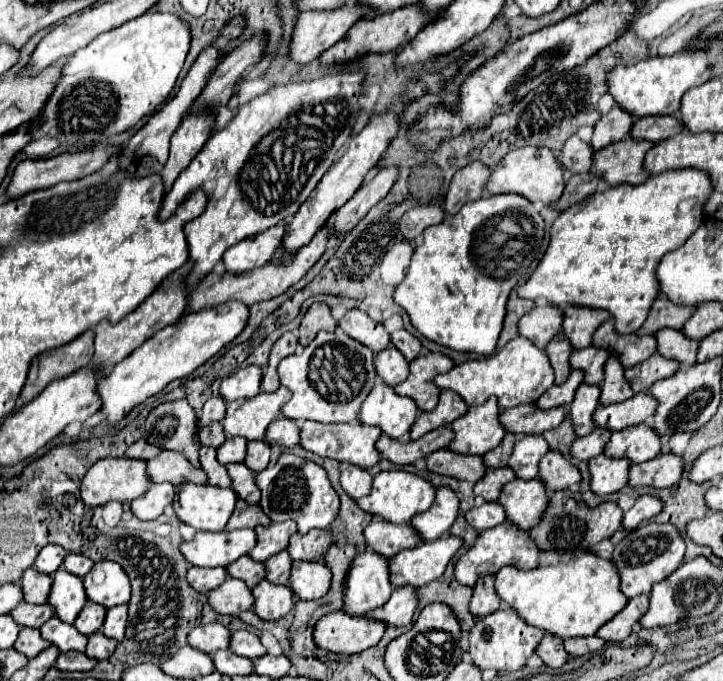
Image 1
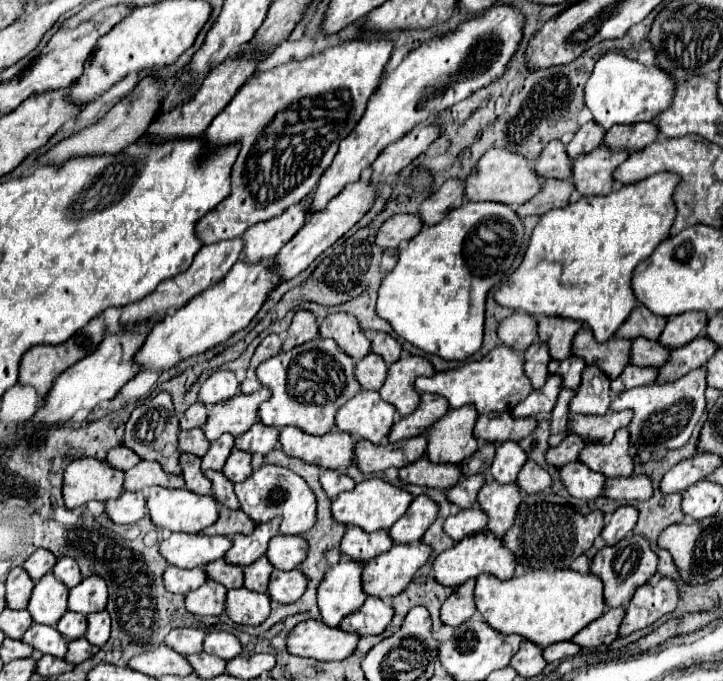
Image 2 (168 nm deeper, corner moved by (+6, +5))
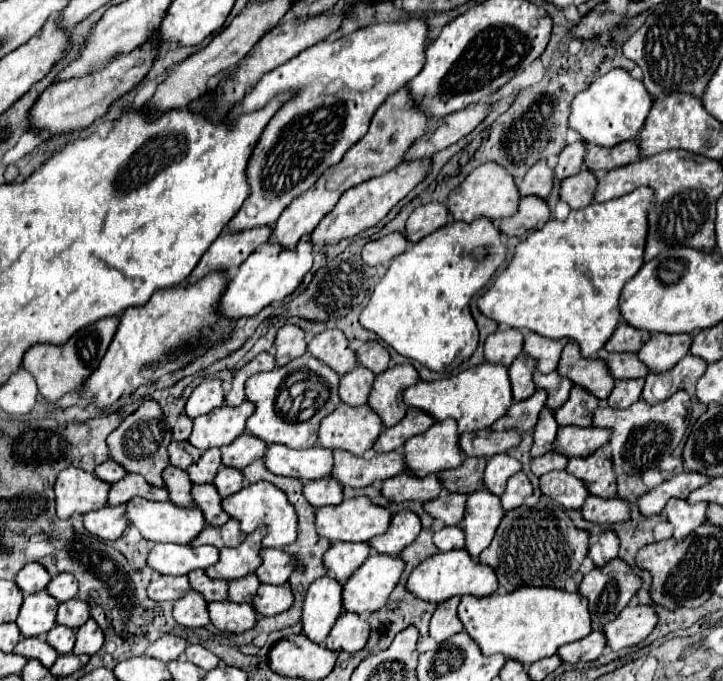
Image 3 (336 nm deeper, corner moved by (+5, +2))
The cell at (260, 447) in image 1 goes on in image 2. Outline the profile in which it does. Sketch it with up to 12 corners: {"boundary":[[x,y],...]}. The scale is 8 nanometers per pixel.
{"boundary":[[234,448],[222,472],[242,482],[252,472],[252,454]]}

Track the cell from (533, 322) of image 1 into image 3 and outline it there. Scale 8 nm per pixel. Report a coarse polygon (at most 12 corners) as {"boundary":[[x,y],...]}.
{"boundary":[[503,329],[487,337],[485,361],[507,365],[523,351],[523,335]]}

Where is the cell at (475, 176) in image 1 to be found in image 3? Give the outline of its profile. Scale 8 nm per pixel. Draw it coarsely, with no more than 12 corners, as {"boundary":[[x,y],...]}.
{"boundary":[[441,203],[409,215],[405,237],[415,241],[441,229],[451,215]]}

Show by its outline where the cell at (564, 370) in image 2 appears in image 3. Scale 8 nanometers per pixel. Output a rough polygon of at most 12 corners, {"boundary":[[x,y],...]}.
{"boundary":[[533,373],[537,389],[547,391],[545,407],[565,403],[573,383],[553,373]]}

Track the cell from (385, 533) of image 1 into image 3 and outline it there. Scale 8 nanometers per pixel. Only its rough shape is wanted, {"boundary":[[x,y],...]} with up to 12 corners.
{"boundary":[[333,543],[327,575],[341,585],[369,557],[367,543]]}

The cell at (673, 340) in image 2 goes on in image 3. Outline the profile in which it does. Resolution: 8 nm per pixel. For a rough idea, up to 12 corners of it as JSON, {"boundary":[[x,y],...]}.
{"boundary":[[651,335],[637,357],[661,373],[689,353],[691,335]]}

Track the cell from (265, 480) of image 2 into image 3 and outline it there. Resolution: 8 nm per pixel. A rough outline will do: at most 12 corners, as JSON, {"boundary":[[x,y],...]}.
{"boundary":[[271,483],[249,485],[221,501],[247,535],[267,527],[263,547],[297,537],[297,515]]}

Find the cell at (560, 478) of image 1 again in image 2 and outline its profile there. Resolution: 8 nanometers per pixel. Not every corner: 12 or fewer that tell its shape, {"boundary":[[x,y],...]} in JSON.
{"boundary":[[534,460],[522,466],[516,482],[522,492],[552,488],[552,476]]}

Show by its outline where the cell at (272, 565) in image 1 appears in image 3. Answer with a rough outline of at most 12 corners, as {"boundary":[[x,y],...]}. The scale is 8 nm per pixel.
{"boundary":[[257,575],[233,579],[229,601],[251,603],[259,585]]}

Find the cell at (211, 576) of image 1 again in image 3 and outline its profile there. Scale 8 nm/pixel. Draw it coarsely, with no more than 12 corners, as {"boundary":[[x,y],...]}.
{"boundary":[[159,575],[147,587],[153,601],[177,601],[187,577]]}

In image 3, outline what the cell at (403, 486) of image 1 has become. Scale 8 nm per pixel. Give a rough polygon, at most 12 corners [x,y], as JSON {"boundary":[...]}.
{"boundary":[[355,497],[315,511],[315,531],[331,543],[385,533],[389,509]]}

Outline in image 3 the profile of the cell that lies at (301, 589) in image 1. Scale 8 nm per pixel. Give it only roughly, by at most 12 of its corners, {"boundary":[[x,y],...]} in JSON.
{"boundary":[[261,585],[253,609],[279,615],[293,603],[289,585]]}

